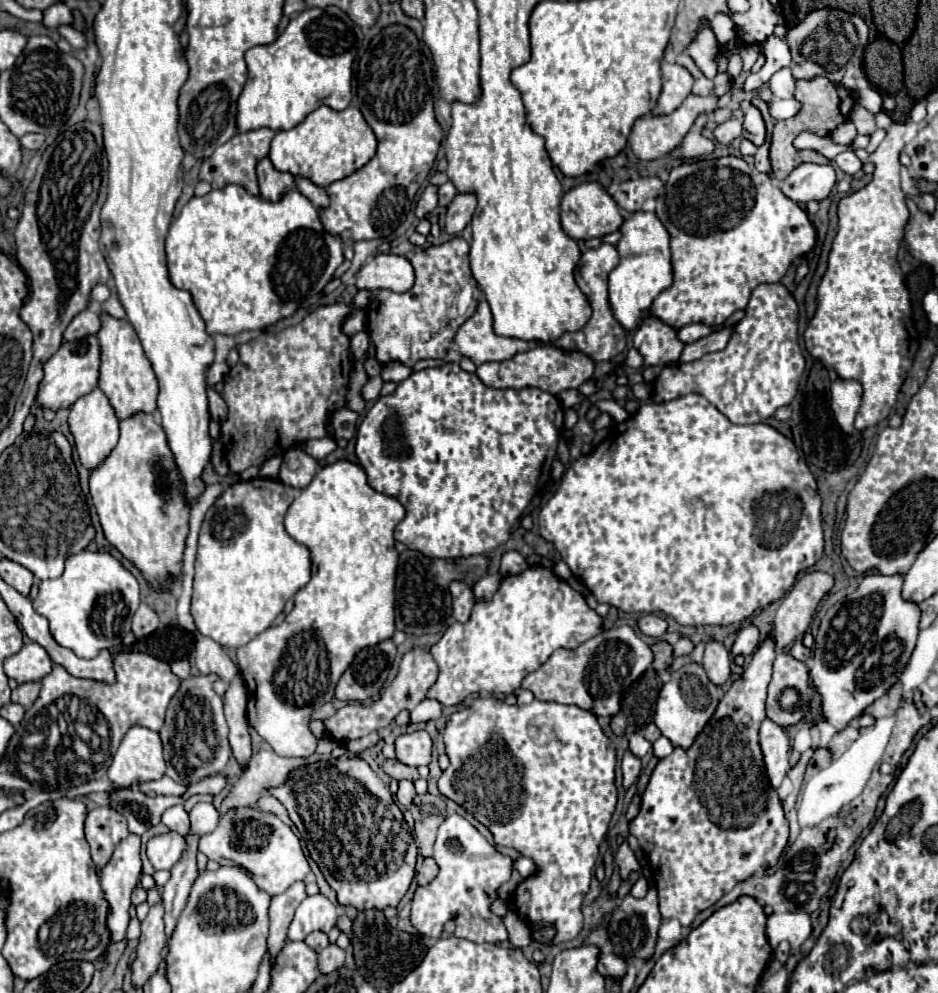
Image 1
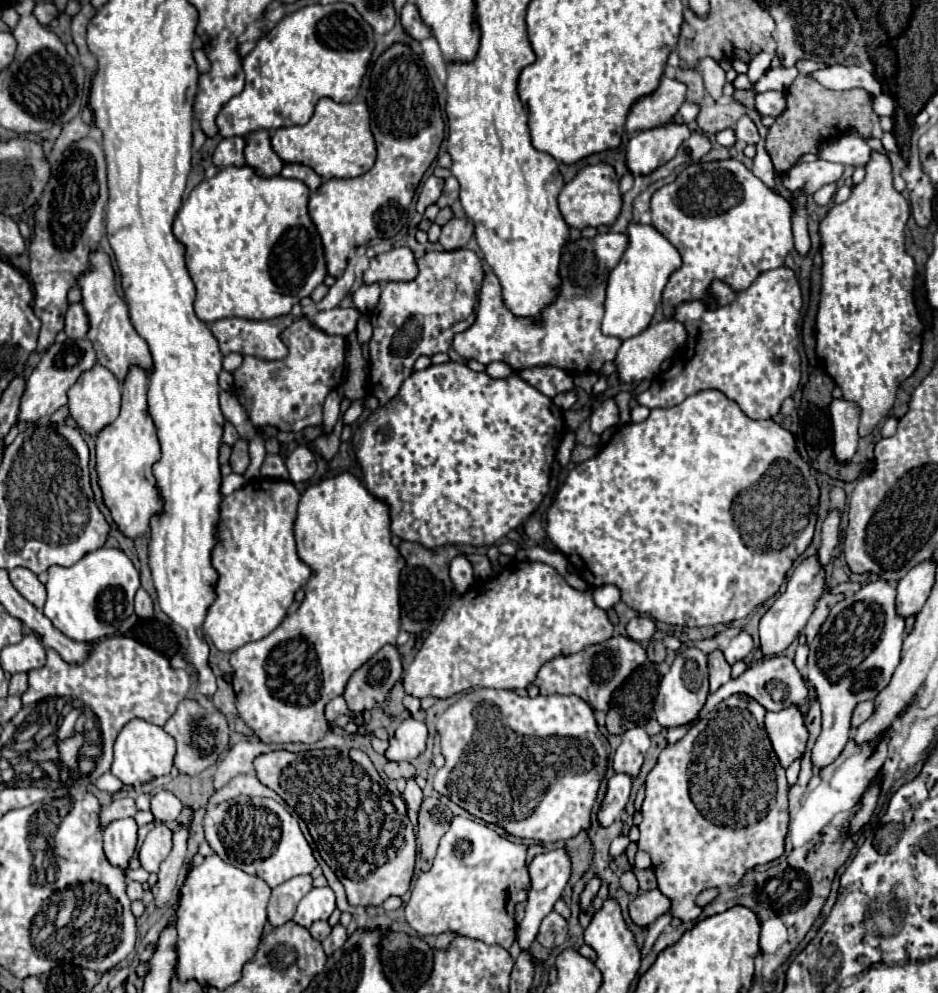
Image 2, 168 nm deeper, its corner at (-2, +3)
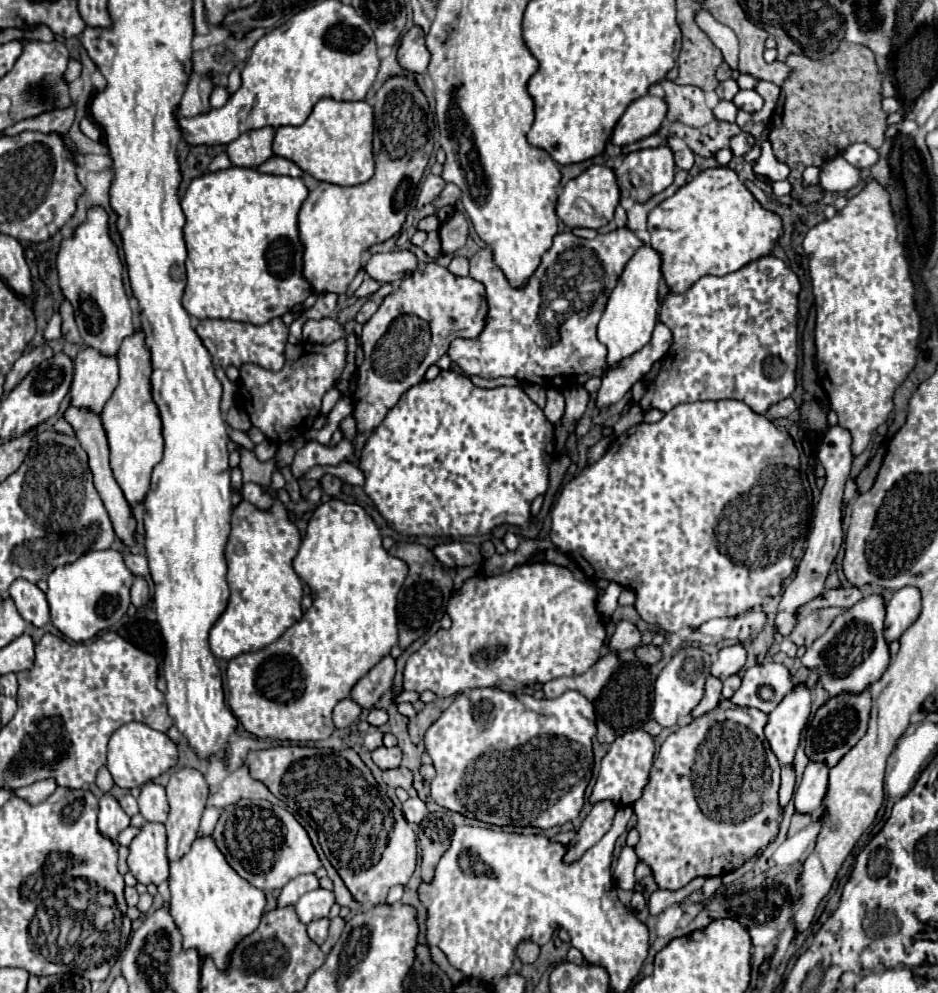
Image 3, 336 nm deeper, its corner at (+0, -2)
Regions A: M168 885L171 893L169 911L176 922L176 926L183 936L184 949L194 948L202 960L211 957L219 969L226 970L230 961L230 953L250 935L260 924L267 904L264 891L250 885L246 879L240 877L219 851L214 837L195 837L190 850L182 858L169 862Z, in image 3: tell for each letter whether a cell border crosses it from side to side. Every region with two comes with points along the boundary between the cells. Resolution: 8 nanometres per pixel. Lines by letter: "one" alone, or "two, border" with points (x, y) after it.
A: one

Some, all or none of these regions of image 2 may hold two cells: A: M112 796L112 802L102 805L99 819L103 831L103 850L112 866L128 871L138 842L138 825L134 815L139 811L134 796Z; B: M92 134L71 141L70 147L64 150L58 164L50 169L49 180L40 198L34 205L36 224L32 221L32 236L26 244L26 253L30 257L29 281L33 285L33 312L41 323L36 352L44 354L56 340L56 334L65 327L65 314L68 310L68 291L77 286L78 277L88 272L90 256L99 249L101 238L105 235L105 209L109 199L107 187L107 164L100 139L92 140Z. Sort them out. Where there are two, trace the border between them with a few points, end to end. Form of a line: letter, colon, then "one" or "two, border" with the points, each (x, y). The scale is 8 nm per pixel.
A: two, border (133, 817), (123, 817), (111, 821), (102, 830)
B: one

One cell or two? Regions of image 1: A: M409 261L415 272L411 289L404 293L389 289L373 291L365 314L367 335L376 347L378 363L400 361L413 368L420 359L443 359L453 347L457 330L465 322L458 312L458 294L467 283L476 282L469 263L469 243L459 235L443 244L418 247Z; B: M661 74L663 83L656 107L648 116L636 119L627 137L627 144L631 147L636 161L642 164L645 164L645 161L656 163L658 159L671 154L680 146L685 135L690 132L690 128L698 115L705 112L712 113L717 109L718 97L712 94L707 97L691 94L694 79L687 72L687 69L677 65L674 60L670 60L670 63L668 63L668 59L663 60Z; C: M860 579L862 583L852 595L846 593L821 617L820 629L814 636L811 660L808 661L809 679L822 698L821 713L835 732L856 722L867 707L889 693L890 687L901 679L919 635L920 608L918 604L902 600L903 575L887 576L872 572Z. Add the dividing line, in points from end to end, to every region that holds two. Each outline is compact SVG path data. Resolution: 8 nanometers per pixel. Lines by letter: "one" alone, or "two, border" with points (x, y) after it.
A: one
B: two, border (691, 94), (671, 112), (667, 114), (651, 114)
C: one

